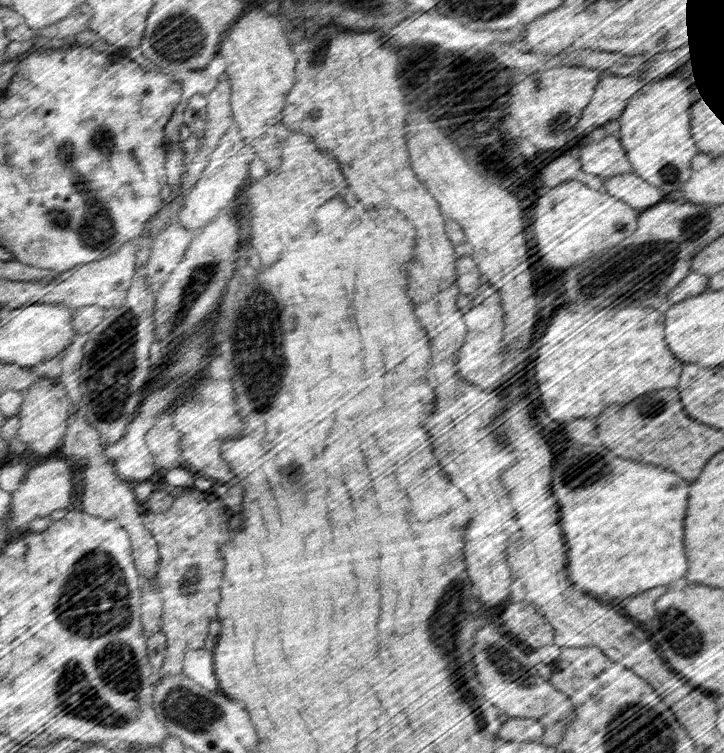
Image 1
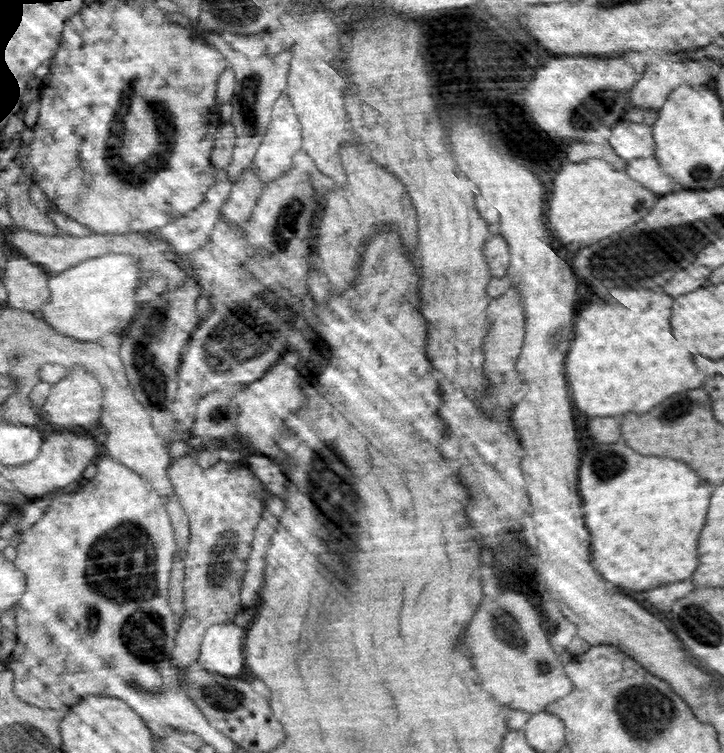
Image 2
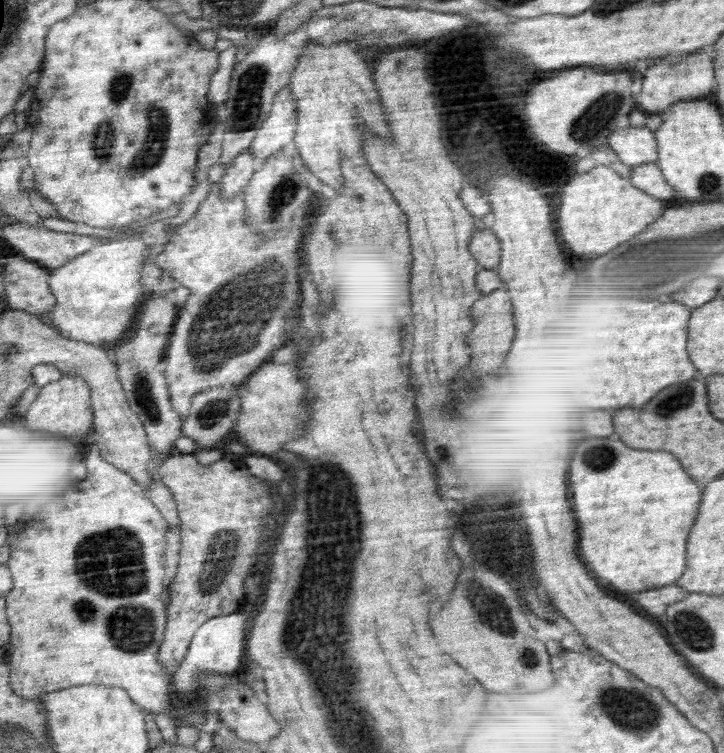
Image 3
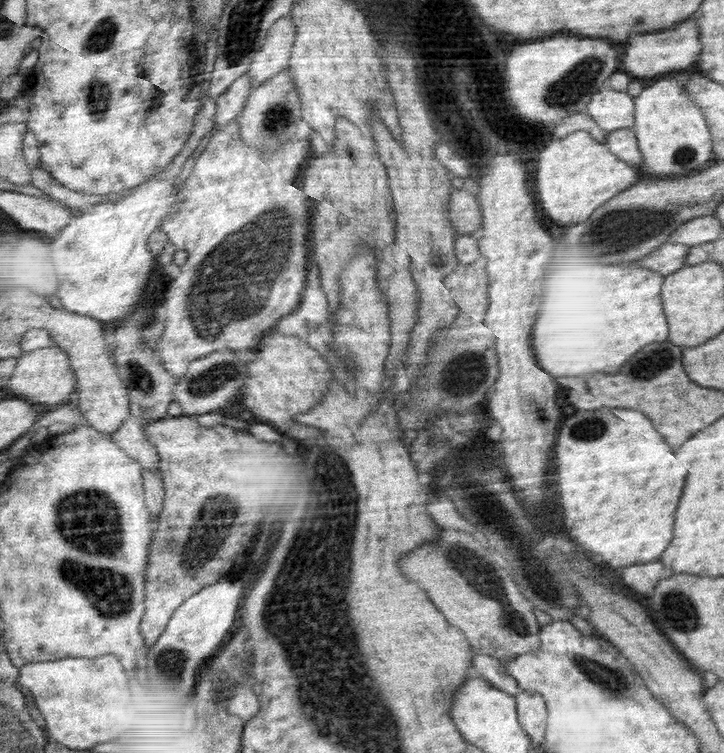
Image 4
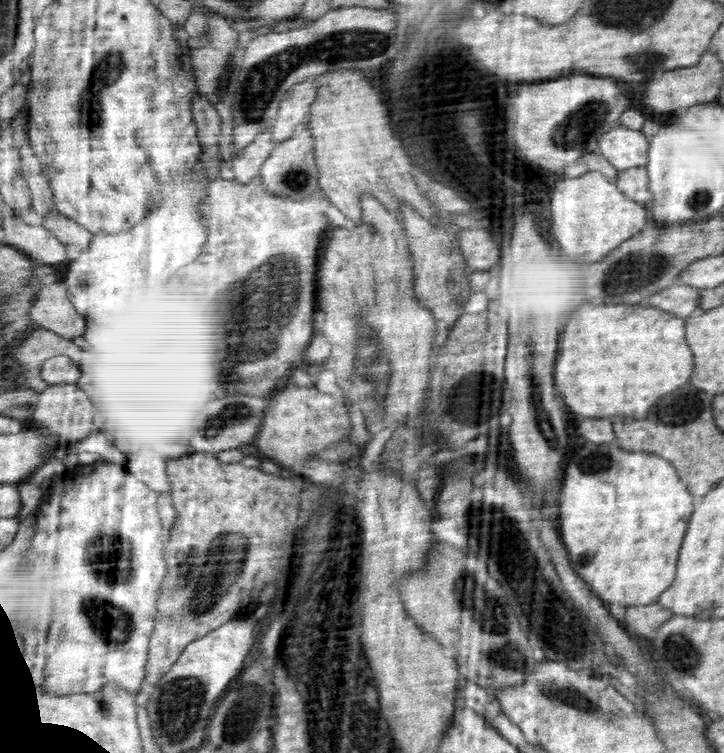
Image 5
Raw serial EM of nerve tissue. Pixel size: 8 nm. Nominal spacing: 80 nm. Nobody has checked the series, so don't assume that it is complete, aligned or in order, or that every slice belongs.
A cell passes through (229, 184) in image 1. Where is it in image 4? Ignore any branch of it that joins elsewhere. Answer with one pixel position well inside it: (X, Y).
(275, 55)

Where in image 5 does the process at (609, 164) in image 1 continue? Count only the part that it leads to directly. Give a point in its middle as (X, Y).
(626, 148)

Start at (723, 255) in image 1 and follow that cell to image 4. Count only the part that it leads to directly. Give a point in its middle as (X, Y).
(704, 230)

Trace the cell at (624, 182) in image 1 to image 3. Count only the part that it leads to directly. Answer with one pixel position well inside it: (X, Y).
(648, 177)

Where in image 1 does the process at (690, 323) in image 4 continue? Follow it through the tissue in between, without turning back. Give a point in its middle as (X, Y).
(708, 329)

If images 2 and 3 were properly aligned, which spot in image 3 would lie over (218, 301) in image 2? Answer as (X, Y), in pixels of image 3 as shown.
(200, 292)

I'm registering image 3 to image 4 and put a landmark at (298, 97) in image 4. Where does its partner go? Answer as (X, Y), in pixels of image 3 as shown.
(310, 160)

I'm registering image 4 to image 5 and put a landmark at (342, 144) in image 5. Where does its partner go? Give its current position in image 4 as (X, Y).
(332, 77)

